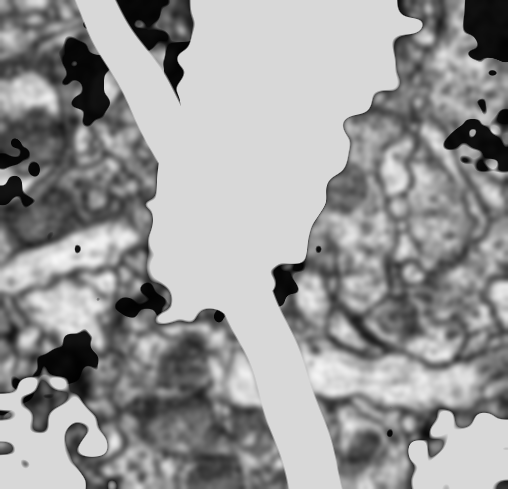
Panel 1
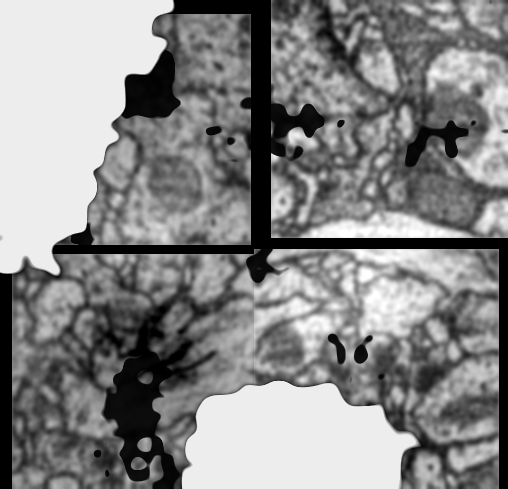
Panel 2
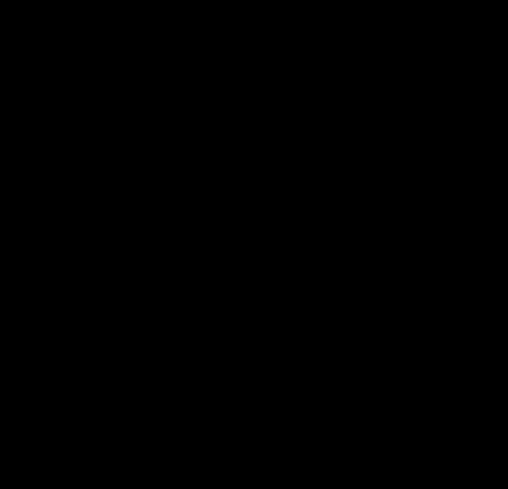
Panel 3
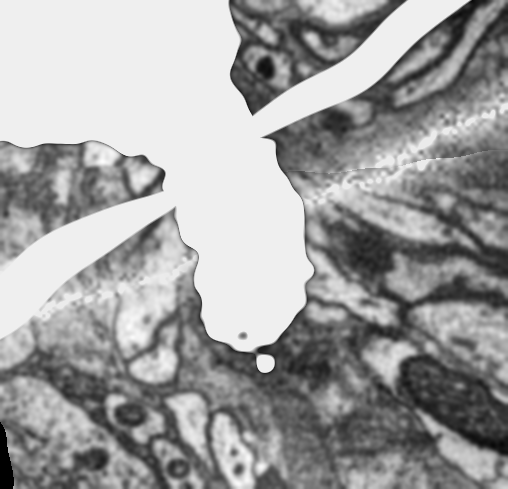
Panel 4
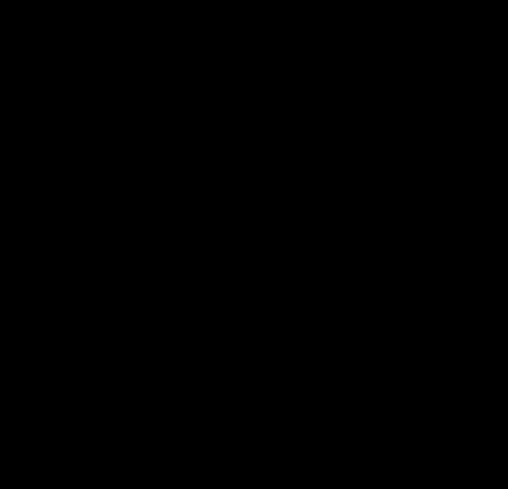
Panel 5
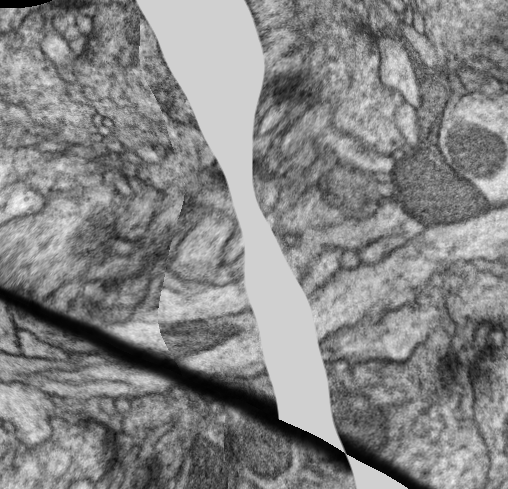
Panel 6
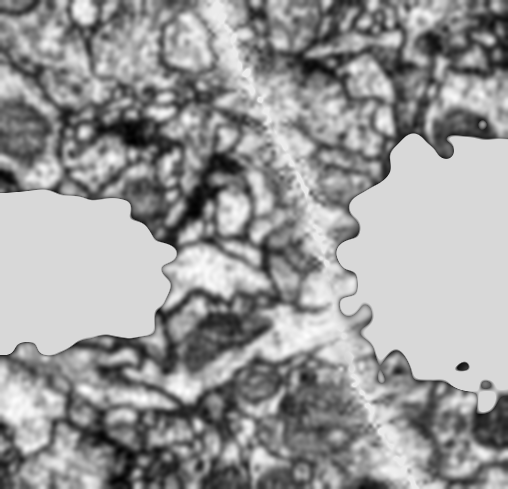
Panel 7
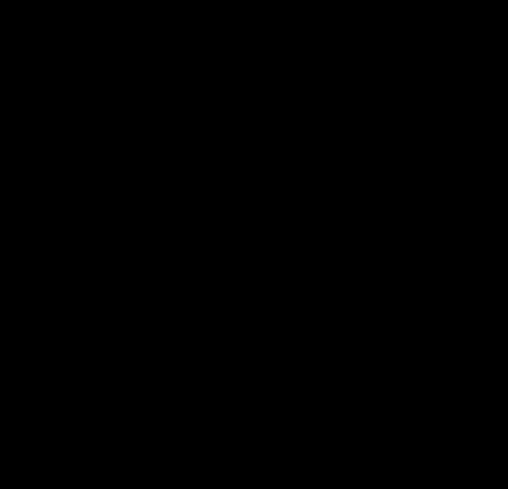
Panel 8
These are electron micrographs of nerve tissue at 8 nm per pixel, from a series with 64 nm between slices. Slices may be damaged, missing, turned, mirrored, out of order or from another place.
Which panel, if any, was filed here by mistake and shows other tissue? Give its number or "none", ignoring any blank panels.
4

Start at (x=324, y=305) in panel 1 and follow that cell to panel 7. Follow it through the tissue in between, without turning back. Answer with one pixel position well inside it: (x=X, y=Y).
(x=234, y=205)

